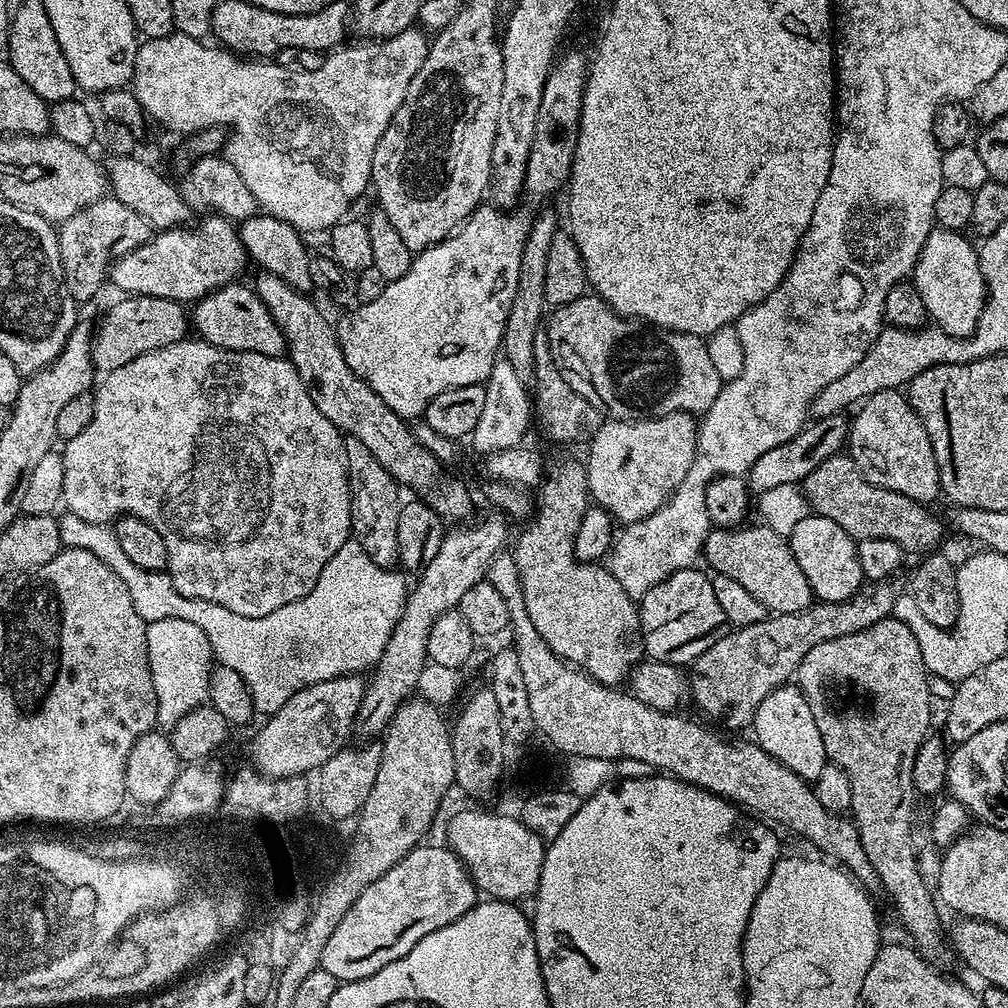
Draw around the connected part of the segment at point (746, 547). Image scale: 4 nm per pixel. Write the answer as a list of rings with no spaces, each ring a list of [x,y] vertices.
[[[752,523],[735,528],[713,527],[702,553],[703,559],[708,559],[707,567],[713,573],[734,578],[734,582],[742,582],[742,586],[746,586],[769,613],[800,612],[808,608],[814,602],[810,582],[806,582],[802,566],[794,562],[787,539],[782,534],[774,534],[774,530],[762,523]]]

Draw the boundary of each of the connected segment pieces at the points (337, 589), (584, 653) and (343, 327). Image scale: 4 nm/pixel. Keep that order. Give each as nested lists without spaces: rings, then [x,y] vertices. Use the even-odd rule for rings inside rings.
[[[70,511],[63,515],[59,521],[64,548],[90,550],[90,554],[106,562],[126,582],[134,610],[138,610],[145,624],[162,622],[162,618],[194,622],[210,642],[213,661],[230,666],[230,670],[239,674],[250,690],[253,709],[264,718],[282,710],[306,686],[375,669],[410,591],[403,571],[378,566],[357,540],[350,538],[326,562],[326,570],[318,574],[318,582],[308,596],[282,606],[282,610],[274,610],[274,614],[246,618],[234,614],[234,610],[226,610],[226,606],[218,606],[218,602],[178,594],[167,571],[151,572],[134,566],[122,546],[118,546],[116,533],[109,525],[91,524]]]
[[[564,456],[560,460],[560,464],[556,464],[547,469],[546,475],[541,479],[538,485],[540,493],[534,496],[534,511],[531,513],[528,525],[520,532],[520,537],[516,540],[516,552],[514,551],[514,559],[518,566],[520,581],[522,582],[522,594],[526,602],[526,612],[530,614],[530,620],[534,622],[534,630],[538,630],[538,634],[542,634],[542,638],[546,638],[546,644],[554,650],[554,654],[558,654],[563,660],[567,660],[569,664],[576,668],[581,668],[587,676],[593,676],[600,684],[609,686],[620,686],[631,676],[633,668],[645,659],[644,651],[644,635],[640,629],[640,610],[637,601],[630,594],[626,594],[626,590],[622,590],[622,582],[618,582],[618,578],[614,578],[614,574],[608,571],[603,563],[583,564],[581,560],[576,558],[576,539],[578,538],[578,526],[582,522],[582,514],[586,514],[586,510],[590,507],[590,493],[588,490],[588,469],[583,463],[580,464],[570,457]]]
[[[481,203],[447,240],[419,253],[402,278],[389,280],[386,290],[374,302],[356,304],[353,312],[346,313],[340,324],[338,320],[335,325],[346,366],[365,380],[370,390],[403,420],[412,422],[423,417],[431,400],[446,390],[483,384],[496,365],[518,288],[523,247],[533,224],[533,217],[520,211]]]

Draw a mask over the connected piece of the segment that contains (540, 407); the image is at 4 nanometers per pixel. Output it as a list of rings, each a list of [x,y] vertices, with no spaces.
[[[538,331],[534,337],[534,362],[534,412],[538,417],[538,424],[540,420],[544,427],[545,434],[552,440],[561,440],[564,444],[572,444],[575,440],[591,441],[592,435],[600,429],[602,413],[589,400],[582,398],[582,394],[578,394],[578,390],[570,386],[570,382],[566,382],[550,354],[547,331]]]

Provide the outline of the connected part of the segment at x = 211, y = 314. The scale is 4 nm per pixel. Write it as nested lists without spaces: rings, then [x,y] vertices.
[[[244,282],[228,284],[195,301],[190,324],[199,339],[219,348],[267,356],[284,356],[286,352],[282,330],[274,322],[270,310],[266,310],[260,295],[249,285],[247,288]]]

